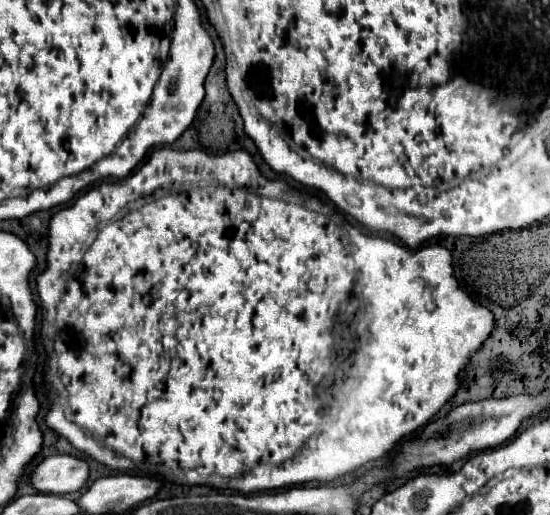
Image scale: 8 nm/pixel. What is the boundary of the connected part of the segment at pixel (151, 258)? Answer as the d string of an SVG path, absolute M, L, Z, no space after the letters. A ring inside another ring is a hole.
M163 146L155 148L151 152L151 158L139 170L135 170L135 174L123 180L103 182L79 196L69 208L63 208L51 216L47 268L35 278L43 316L49 322L53 322L57 306L54 353L48 358L45 370L45 387L51 404L45 416L47 428L67 438L69 444L87 458L93 458L95 462L105 464L113 470L149 472L147 476L165 478L166 481L179 485L215 486L253 494L305 482L333 482L337 478L349 476L369 462L387 458L405 436L415 434L419 428L427 426L433 420L433 416L457 394L463 376L471 368L471 356L495 330L493 312L477 302L457 282L455 270L451 266L451 252L441 244L411 250L391 238L365 234L349 222L343 222L347 232L345 236L343 226L339 226L325 214L271 196L283 196L287 200L295 196L311 208L315 206L315 202L319 202L319 198L311 196L309 192L293 190L283 178L265 178L259 172L253 156L243 148L235 152L211 154L207 150L173 150L169 146ZM76 256L83 256L83 272L79 278L69 276L65 282L65 290L61 292L61 276L71 268Z

